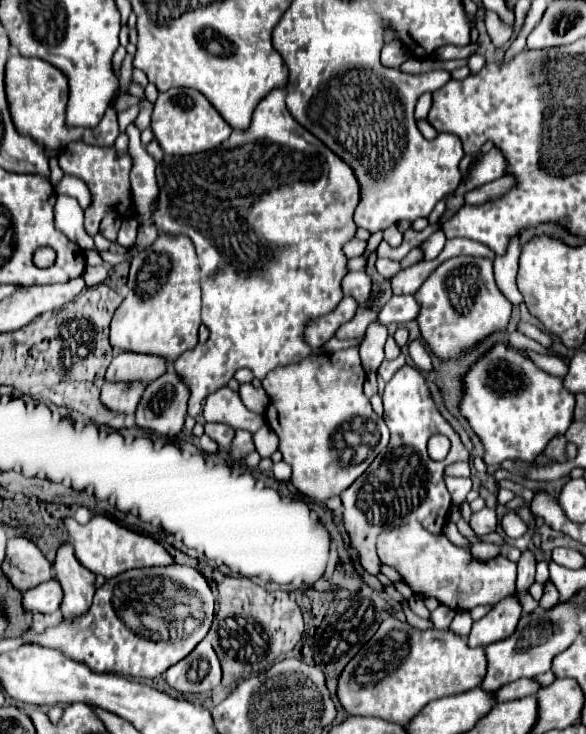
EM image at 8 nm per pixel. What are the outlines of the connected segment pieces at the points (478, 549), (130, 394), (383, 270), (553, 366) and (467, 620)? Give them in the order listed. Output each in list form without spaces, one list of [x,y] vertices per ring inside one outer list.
[[[473,544],[471,550],[473,550],[475,558],[479,558],[479,560],[491,560],[491,558],[499,556],[501,546],[499,544]]]
[[[105,382],[101,388],[101,400],[109,410],[133,416],[145,388],[147,382]]]
[[[379,258],[379,260],[377,260],[377,272],[379,272],[381,276],[385,276],[385,278],[397,274],[399,270],[401,270],[401,268],[399,268],[399,262],[393,262],[393,260],[389,260],[389,258]]]
[[[525,351],[529,358],[533,358],[533,362],[545,372],[559,377],[564,377],[569,369],[560,358],[556,356],[540,355],[534,351]]]
[[[457,612],[449,628],[455,630],[459,636],[465,638],[469,634],[469,630],[471,630],[471,624],[473,624],[473,620],[471,620],[471,614],[469,612]]]

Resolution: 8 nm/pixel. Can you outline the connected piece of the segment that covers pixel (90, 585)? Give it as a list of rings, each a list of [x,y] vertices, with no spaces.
[[[65,542],[57,548],[53,568],[55,568],[57,580],[61,582],[63,592],[65,592],[65,598],[61,604],[61,614],[65,618],[85,614],[89,610],[93,594],[95,594],[95,574],[85,570],[83,564],[75,558],[71,542]]]

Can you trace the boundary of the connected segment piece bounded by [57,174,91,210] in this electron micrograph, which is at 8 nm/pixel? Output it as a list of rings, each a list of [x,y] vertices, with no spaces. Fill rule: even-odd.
[[[65,174],[65,176],[63,176],[61,184],[57,186],[57,192],[59,192],[59,194],[73,196],[83,210],[87,210],[87,208],[91,206],[91,192],[89,192],[87,184],[85,184],[81,178],[73,176],[73,174]]]

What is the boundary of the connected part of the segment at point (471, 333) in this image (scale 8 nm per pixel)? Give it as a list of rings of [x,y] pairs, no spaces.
[[[457,256],[445,260],[423,282],[415,298],[421,306],[421,314],[417,318],[421,336],[439,358],[457,356],[477,340],[483,340],[497,330],[505,330],[511,314],[509,300],[495,284],[493,260],[489,258]]]

